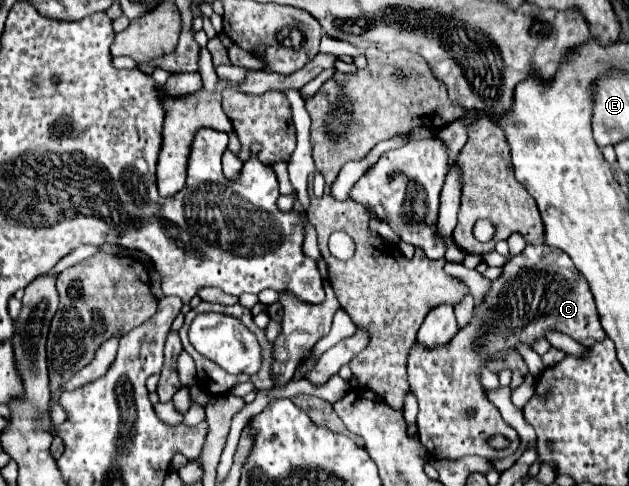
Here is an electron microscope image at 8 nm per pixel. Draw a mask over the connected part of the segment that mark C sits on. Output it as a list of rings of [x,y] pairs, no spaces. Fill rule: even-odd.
[[[547,244],[525,246],[519,256],[513,256],[503,266],[501,278],[493,282],[491,292],[475,310],[471,324],[459,330],[451,344],[429,350],[421,348],[419,344],[411,348],[407,372],[411,392],[419,402],[419,442],[431,456],[459,458],[477,454],[483,458],[505,458],[517,450],[519,434],[487,400],[477,372],[481,366],[485,366],[487,356],[505,354],[519,342],[533,344],[551,330],[569,334],[587,348],[605,338],[591,290],[585,278],[573,266],[571,258],[563,250],[549,248]],[[469,410],[475,410],[475,414],[469,416]],[[491,436],[505,436],[509,446],[501,450],[491,448],[487,444]]]

